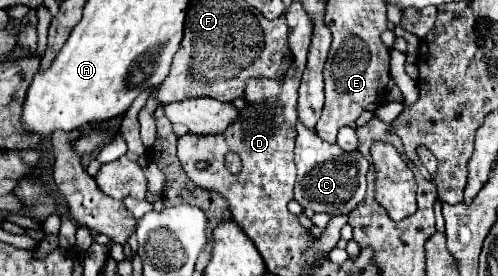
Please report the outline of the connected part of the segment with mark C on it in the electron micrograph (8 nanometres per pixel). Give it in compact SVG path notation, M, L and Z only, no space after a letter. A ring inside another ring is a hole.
M302 121L296 123L296 149L294 159L298 167L298 179L294 187L294 199L306 209L314 209L316 213L350 213L366 193L366 173L370 169L370 161L360 151L342 151L338 145L330 145L322 141L316 131L308 129Z

